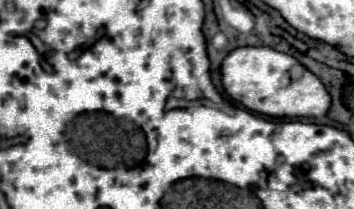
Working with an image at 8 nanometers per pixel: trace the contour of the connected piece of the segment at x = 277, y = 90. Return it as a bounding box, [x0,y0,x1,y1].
[220,46,330,118]

